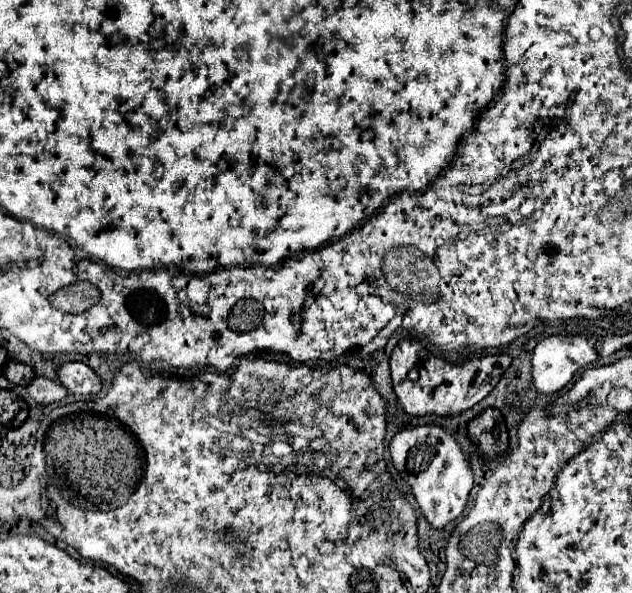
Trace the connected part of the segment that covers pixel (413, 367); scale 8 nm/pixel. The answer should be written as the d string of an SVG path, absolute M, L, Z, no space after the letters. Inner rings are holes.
M401 339L391 351L391 377L393 389L401 407L409 415L459 415L473 405L477 405L483 397L491 393L491 389L501 379L503 371L511 365L511 355L483 355L471 357L463 363L447 363L433 353L429 353L421 341L417 339Z

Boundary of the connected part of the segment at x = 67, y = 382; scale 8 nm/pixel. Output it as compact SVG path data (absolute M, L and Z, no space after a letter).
M81 361L63 363L61 369L57 369L57 381L69 393L79 393L79 395L93 395L101 389L101 381L97 373Z

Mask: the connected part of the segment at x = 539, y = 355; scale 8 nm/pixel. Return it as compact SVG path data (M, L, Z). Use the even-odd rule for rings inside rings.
M579 333L579 335L551 335L543 341L537 343L535 347L535 353L533 353L533 385L539 393L557 393L559 389L563 389L571 379L573 375L587 367L589 363L597 361L597 337L595 335L585 335L585 333Z

